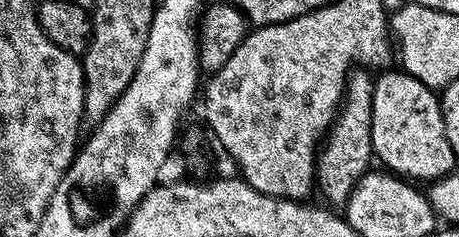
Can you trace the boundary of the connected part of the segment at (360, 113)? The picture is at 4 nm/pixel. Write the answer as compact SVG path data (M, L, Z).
M356 68L350 72L345 84L345 98L342 99L333 120L333 125L329 128L317 152L315 183L319 191L325 194L326 200L324 199L324 202L330 208L344 208L345 204L349 202L355 185L365 175L366 171L370 170L371 164L374 162L375 156L371 145L371 105L373 104L374 82L372 74L364 68Z

